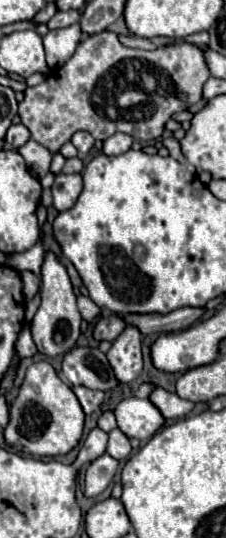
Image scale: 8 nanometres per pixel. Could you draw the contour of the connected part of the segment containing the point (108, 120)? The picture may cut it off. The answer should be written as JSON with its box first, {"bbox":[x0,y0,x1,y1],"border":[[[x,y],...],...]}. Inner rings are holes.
{"bbox":[19,31,209,153],"border":[[[101,31],[87,37],[75,51],[75,55],[59,69],[55,69],[41,85],[27,87],[25,99],[19,103],[21,123],[31,131],[31,139],[57,153],[75,131],[89,131],[95,139],[107,139],[121,131],[139,141],[155,139],[163,133],[165,121],[175,113],[189,109],[201,101],[201,87],[209,79],[209,71],[203,59],[201,47],[193,43],[163,45],[153,51],[131,49],[119,41],[115,31]]]}

